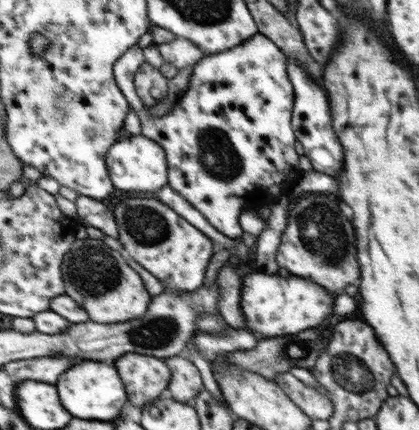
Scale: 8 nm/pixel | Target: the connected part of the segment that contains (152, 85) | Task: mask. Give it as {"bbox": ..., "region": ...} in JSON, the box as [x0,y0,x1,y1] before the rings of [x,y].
{"bbox":[134,61,167,106],"region":[[[145,61],[134,77],[134,87],[141,102],[147,106],[159,104],[167,96],[167,79],[160,70]]]}

